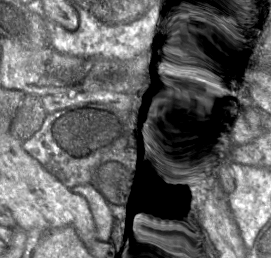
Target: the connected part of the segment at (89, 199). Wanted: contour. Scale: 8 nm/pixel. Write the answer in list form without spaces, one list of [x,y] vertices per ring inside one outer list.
[[[90,183],[76,185],[70,188],[70,190],[86,200],[98,237],[110,237],[114,215],[111,213],[101,193]]]

